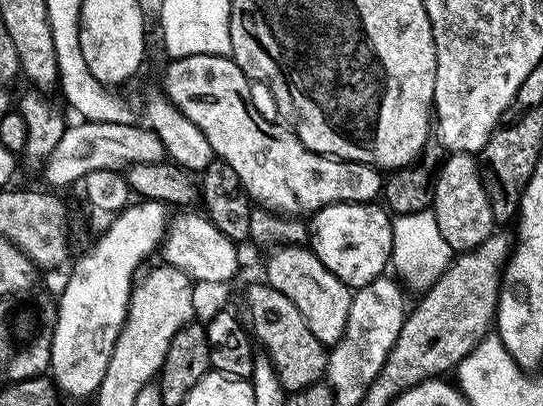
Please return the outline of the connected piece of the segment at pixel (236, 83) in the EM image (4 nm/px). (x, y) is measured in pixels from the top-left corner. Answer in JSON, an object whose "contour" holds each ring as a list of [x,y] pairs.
{"contour":[[[190,55],[168,62],[167,72],[163,75],[162,94],[166,95],[209,141],[214,158],[224,159],[233,168],[233,173],[241,177],[241,185],[248,196],[258,206],[276,211],[288,217],[310,217],[322,207],[334,203],[370,203],[380,198],[384,176],[379,168],[364,163],[354,163],[348,159],[334,159],[332,155],[313,153],[282,122],[270,123],[255,108],[251,100],[252,80],[244,75],[234,59],[226,55]]]}

